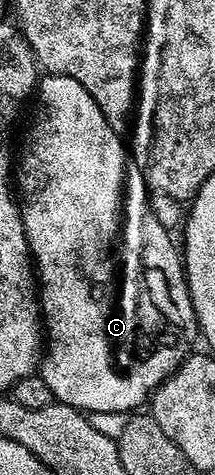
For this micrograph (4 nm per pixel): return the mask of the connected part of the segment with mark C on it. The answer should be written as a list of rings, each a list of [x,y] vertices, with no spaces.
[[[46,74],[36,87],[38,119],[30,126],[22,142],[22,155],[16,158],[16,198],[22,211],[26,243],[36,267],[38,296],[44,319],[45,346],[40,363],[40,375],[61,405],[72,406],[83,412],[134,412],[147,401],[154,391],[173,374],[174,369],[191,353],[190,337],[196,334],[194,305],[186,286],[184,262],[180,250],[174,247],[171,231],[156,220],[150,207],[148,187],[138,166],[121,136],[104,120],[96,100],[76,80],[59,74]]]

